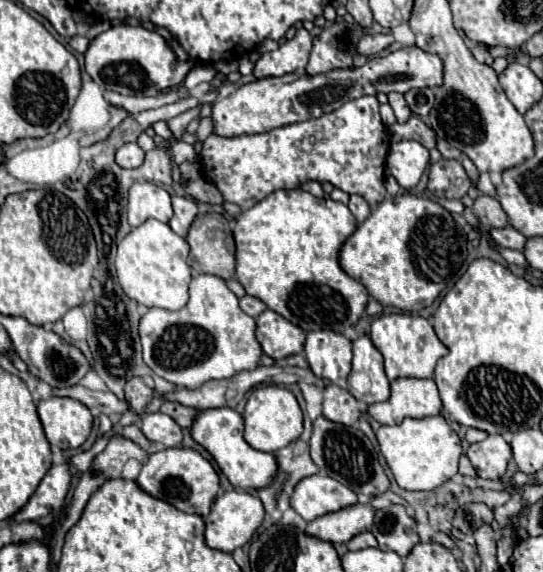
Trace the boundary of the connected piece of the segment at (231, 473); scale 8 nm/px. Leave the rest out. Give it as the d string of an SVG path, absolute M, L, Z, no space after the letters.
M207 408L207 410L197 410L197 416L191 424L191 438L201 444L217 462L219 470L227 476L227 480L235 488L251 490L251 488L263 488L267 486L275 472L277 472L277 460L273 454L253 450L245 438L243 438L243 418L237 414L233 408Z

